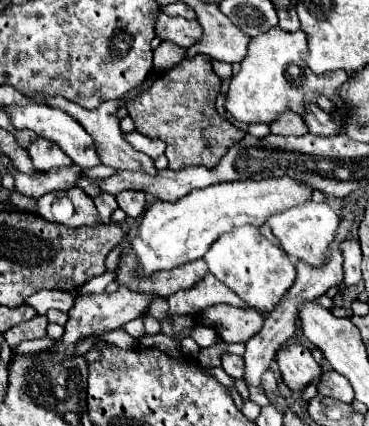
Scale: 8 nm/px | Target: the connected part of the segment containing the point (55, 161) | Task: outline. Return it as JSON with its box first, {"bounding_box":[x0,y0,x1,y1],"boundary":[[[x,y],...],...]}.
{"bounding_box":[27,137,73,171],"boundary":[[[37,137],[29,147],[27,147],[33,165],[37,171],[51,171],[55,167],[63,167],[63,165],[73,165],[73,161],[55,145],[49,143],[47,139]]]}

